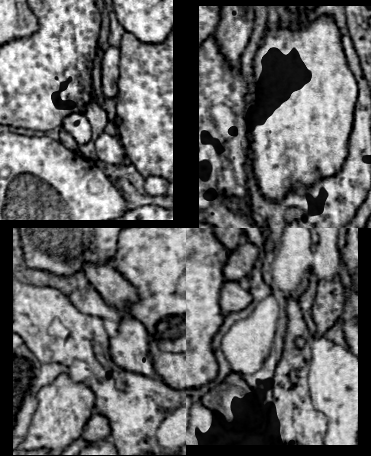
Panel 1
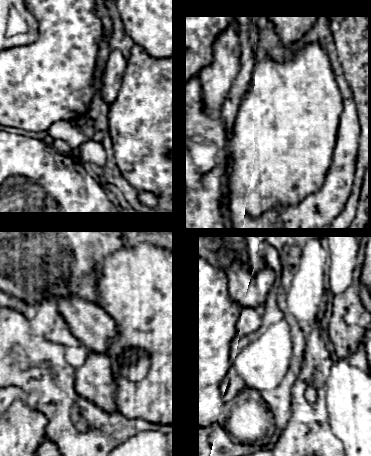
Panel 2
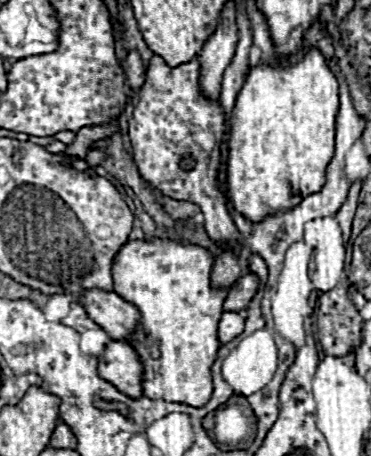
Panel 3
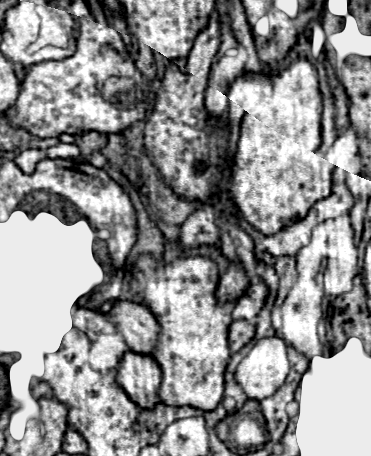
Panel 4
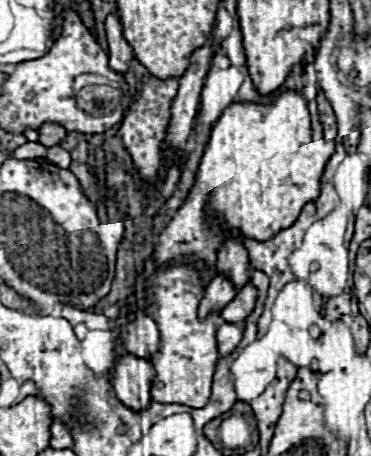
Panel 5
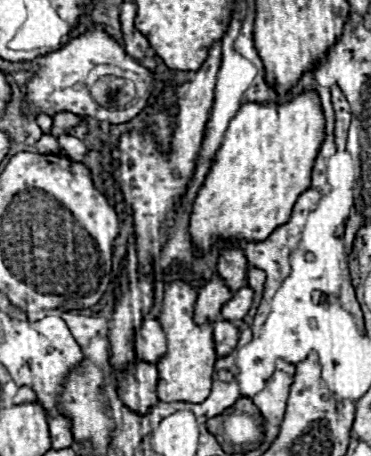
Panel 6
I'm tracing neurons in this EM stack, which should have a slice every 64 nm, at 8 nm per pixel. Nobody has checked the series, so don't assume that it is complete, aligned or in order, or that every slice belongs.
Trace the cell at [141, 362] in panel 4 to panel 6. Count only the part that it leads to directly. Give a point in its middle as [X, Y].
[137, 384]

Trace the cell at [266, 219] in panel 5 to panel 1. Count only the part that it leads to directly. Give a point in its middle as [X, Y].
[306, 94]

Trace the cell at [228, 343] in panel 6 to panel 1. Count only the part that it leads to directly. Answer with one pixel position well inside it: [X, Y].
[235, 298]

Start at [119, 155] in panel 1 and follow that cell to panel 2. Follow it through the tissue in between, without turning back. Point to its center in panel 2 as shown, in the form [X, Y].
[93, 152]

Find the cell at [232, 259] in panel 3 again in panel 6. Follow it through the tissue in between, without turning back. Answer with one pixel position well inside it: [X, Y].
[211, 298]

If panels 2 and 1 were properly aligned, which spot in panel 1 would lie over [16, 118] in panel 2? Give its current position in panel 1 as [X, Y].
[26, 116]

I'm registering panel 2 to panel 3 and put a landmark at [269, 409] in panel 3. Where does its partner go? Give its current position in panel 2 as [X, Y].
[284, 406]

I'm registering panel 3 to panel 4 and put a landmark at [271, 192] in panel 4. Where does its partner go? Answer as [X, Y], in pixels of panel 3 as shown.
[259, 187]

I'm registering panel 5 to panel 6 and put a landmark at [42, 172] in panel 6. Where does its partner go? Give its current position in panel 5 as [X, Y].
[23, 178]

